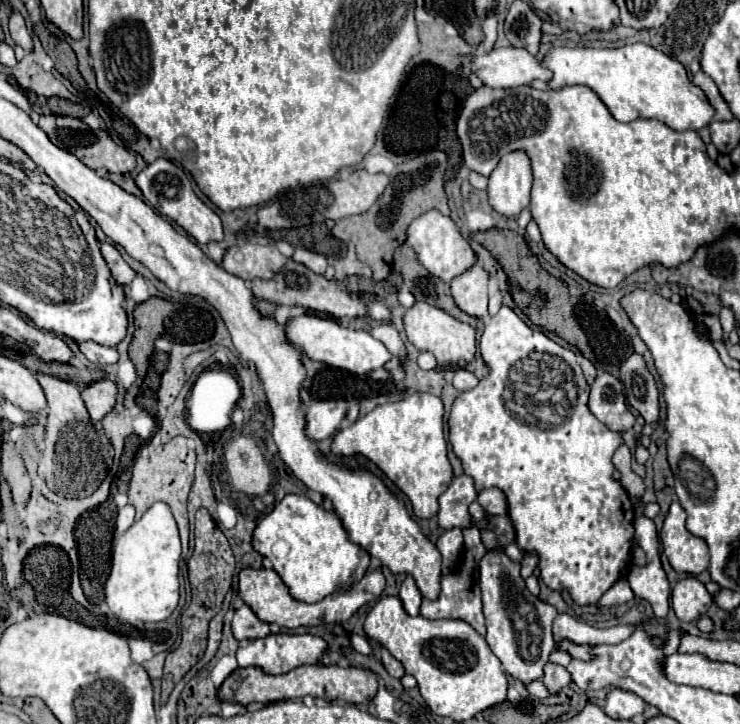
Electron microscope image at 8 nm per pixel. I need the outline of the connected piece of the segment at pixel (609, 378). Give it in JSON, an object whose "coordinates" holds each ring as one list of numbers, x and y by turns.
{"coordinates":[[601,373,593,381,589,393,589,409,611,431,623,433,635,425,635,417,625,403,625,387,609,373]]}

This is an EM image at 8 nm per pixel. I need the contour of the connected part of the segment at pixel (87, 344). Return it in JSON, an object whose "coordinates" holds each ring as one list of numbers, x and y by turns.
{"coordinates":[[81,341,77,343,79,345,79,351,91,361,91,363,97,363,97,365,111,365,111,363,117,363,119,359,119,353,115,347,105,347,105,345,99,345,95,341]]}

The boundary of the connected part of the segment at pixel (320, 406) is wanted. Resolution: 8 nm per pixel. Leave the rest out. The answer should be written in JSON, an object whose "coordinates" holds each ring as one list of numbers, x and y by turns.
{"coordinates":[[313,401,305,409,305,433,313,441,333,437,345,417,345,401]]}

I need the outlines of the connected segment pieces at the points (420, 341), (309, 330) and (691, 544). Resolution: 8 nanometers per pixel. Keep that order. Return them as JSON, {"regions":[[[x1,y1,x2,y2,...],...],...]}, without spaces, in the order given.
{"regions":[[[415,303,411,309,405,311,405,329,409,341,419,349,419,351,429,351,435,355,437,365,445,369,465,369,467,363,473,361,475,349,477,349,477,339,475,339,475,329,445,311,439,311,437,307,431,307,429,303]],[[307,313,301,317,289,317,283,327,285,327,287,341,295,349,299,349,305,357,309,357,311,361,325,363,329,367,351,371,355,375,369,373,371,369,379,369,387,363,387,359,391,359,391,353,383,347,383,343,373,339,369,333,343,327,333,319,321,319,317,315]],[[673,501,659,537,663,543,663,551,677,573,699,575,709,567,709,549,703,539,693,537,687,531,685,521,685,509,679,505,679,501]]]}

